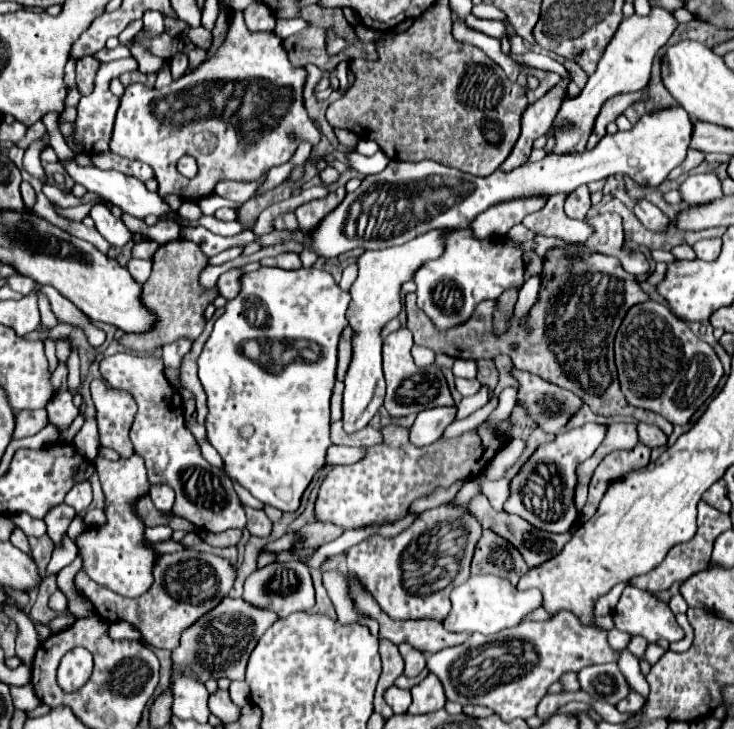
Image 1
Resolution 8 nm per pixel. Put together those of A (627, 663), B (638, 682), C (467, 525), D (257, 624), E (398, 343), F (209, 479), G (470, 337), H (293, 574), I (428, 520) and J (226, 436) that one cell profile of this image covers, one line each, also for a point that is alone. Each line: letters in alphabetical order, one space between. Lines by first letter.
A B
C I
D
E
F
G
H
J

